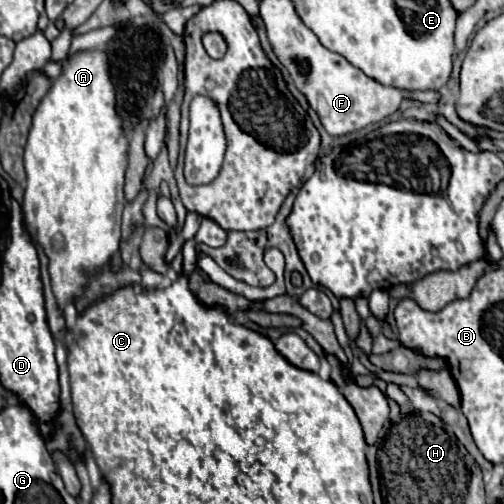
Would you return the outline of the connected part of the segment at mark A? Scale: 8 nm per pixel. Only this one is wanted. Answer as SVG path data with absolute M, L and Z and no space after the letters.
M78 51L62 63L62 73L52 87L42 97L40 105L32 115L32 127L28 133L28 143L24 151L24 167L28 175L28 185L24 193L24 221L28 229L36 229L36 241L42 243L46 255L50 257L50 277L52 289L60 303L72 301L80 295L86 283L84 271L100 269L120 245L120 221L124 199L124 173L126 173L126 151L128 137L124 133L124 123L116 111L116 87L112 83L110 57L106 51Z

